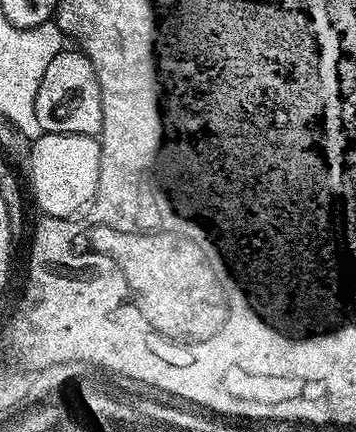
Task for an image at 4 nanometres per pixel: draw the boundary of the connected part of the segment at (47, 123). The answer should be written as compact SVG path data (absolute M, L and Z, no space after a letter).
M65 48L50 60L44 70L40 87L36 93L37 118L46 134L87 134L101 133L105 119L101 110L102 94L100 77L95 74L95 66L87 54L79 49Z

